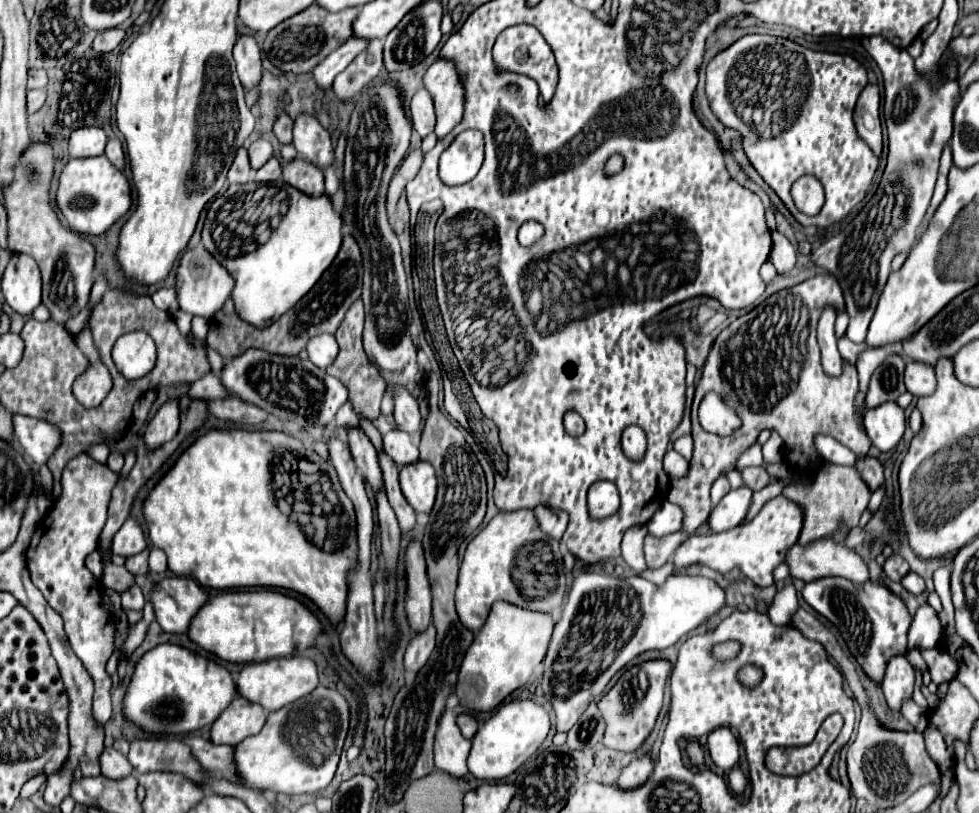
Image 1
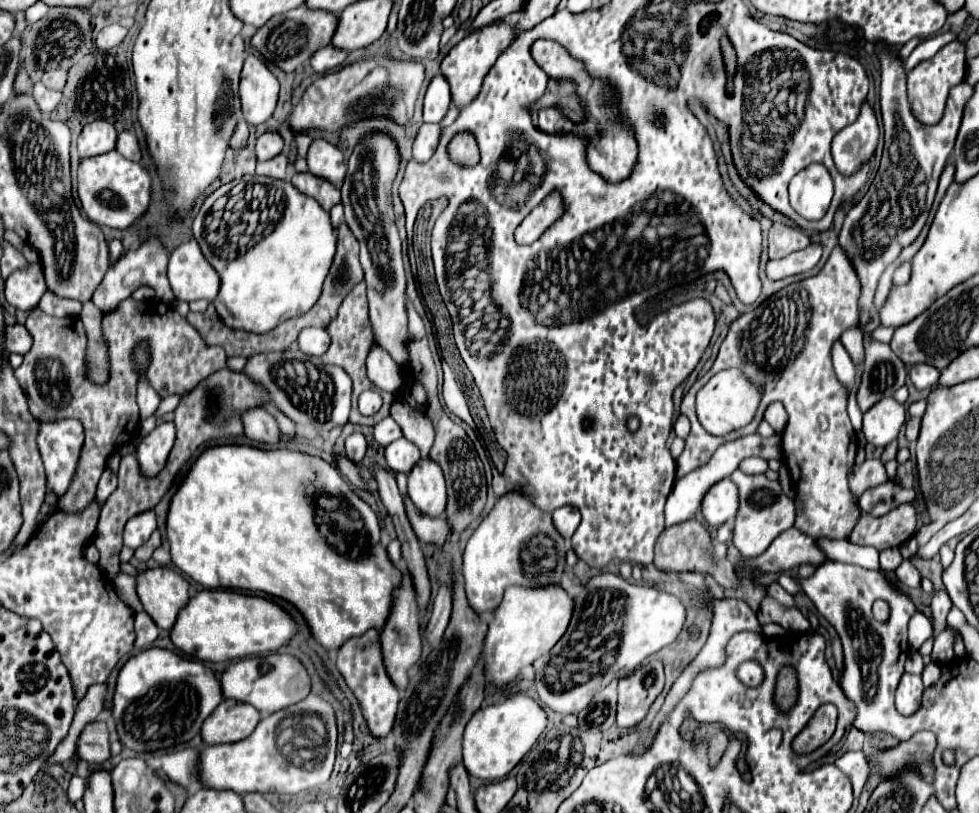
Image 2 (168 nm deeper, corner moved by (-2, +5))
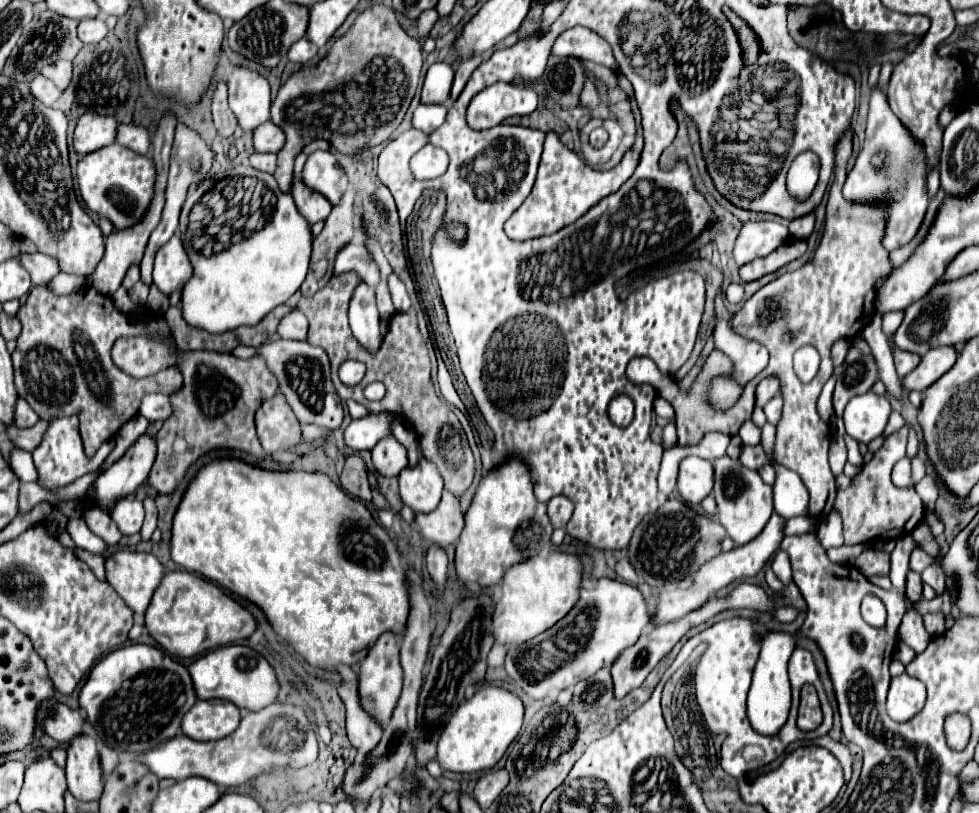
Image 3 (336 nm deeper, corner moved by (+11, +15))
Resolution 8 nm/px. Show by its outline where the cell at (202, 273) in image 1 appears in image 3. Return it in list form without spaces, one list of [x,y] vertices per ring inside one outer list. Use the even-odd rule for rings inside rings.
[[[174,235],[166,245],[162,245],[156,253],[154,267],[154,285],[170,295],[172,291],[180,291],[188,277],[192,277],[192,265],[182,247],[180,235]]]

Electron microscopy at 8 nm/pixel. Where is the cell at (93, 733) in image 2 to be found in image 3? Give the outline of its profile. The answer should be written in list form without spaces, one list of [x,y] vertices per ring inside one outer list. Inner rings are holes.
[[[56,703],[54,715],[44,719],[42,729],[58,743],[68,743],[72,737],[82,733],[82,725],[84,725],[84,717],[80,715],[80,711],[70,709],[64,703]]]

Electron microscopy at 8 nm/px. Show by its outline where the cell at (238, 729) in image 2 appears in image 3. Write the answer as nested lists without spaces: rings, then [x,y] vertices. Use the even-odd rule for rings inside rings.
[[[196,701],[184,715],[182,731],[196,741],[228,737],[240,723],[240,711],[230,701]]]

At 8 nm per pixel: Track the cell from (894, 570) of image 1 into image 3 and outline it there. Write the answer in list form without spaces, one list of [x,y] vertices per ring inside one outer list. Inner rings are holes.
[[[908,571],[906,595],[908,595],[910,603],[918,603],[918,601],[922,601],[922,579],[920,579],[918,573],[910,573],[910,571]]]

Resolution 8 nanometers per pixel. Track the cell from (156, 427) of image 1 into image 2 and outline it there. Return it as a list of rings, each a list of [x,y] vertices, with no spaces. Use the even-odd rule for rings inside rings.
[[[163,421],[159,423],[137,447],[137,459],[141,465],[143,475],[157,475],[161,471],[161,465],[165,465],[165,459],[173,447],[175,441],[175,423]]]

